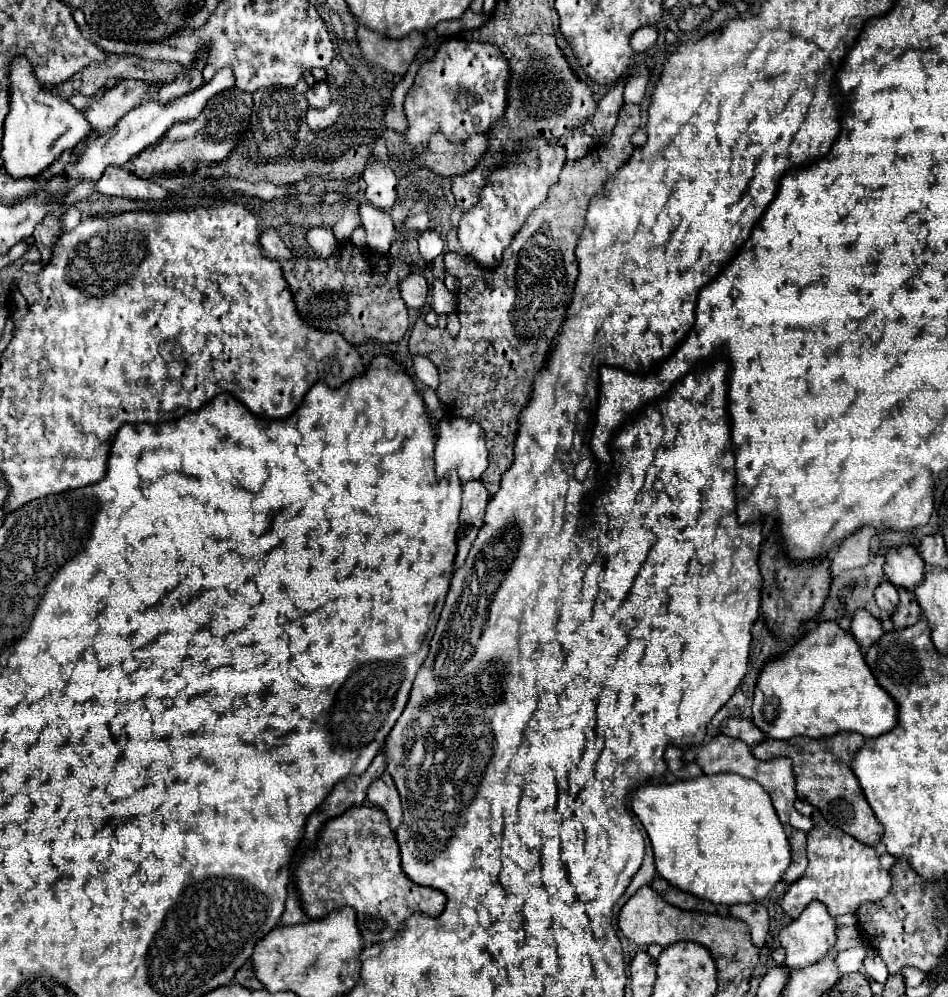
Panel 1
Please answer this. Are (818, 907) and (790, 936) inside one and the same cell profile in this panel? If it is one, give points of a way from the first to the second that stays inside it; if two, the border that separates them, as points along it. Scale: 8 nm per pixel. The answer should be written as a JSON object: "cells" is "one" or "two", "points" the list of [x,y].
{"cells":"one","points":[[803,921]]}

